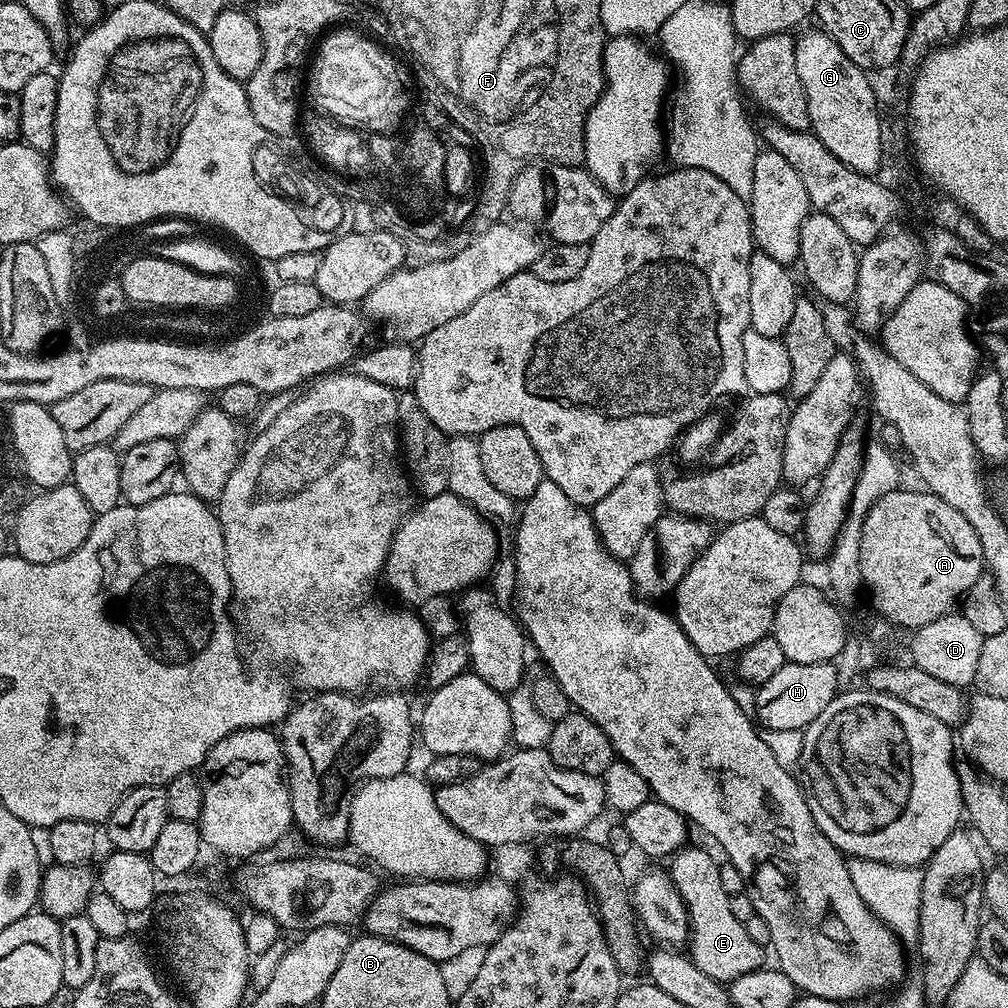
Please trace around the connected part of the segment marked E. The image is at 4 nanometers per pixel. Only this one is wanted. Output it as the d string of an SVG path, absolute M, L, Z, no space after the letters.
M685 846L671 857L672 865L666 868L672 877L674 886L682 898L688 911L688 927L690 929L690 955L694 966L702 970L702 974L710 974L710 978L728 986L732 981L742 978L742 974L750 974L765 967L765 945L754 942L750 934L746 934L746 926L734 918L730 910L729 896L722 890L722 874L720 864L704 848Z

